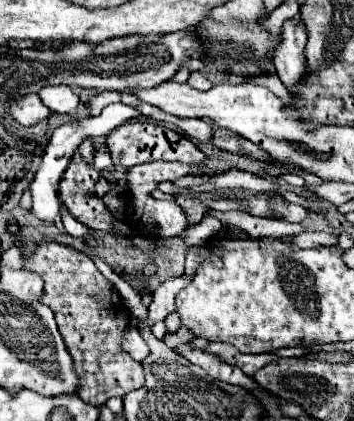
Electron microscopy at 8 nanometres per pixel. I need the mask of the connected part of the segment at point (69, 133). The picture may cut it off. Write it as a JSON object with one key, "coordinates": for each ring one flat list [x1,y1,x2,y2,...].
{"coordinates":[[110,104,106,106,98,116,90,116,86,120,74,120,74,122,68,122,60,128,54,130,50,142,48,142,48,148,42,156,42,164,36,172,36,178,34,182,30,184,30,190,32,190,32,212,40,218,40,220,54,220,54,216,60,212,60,200,58,200,58,184,60,184,60,178,70,162,70,158,76,154,78,146,84,142,84,140,92,140,92,138,98,138,98,136,106,136,110,130,122,126,124,122,132,120,132,118,140,118,142,114,132,108,132,106,126,106,126,104]]}

